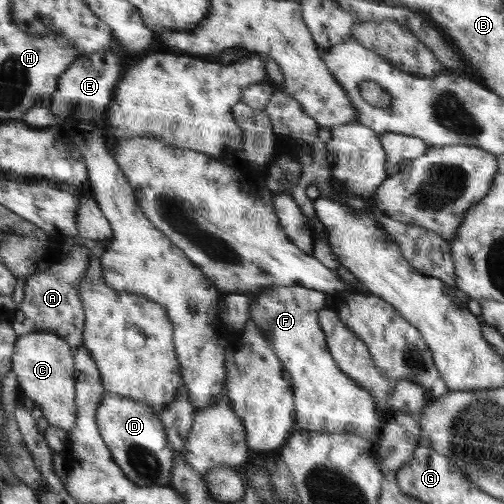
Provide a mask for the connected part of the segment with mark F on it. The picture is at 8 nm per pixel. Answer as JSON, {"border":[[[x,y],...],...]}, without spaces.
{"border":[[[266,286],[254,293],[250,316],[272,343],[276,357],[291,374],[294,384],[297,430],[352,432],[370,443],[381,440],[384,428],[376,415],[377,404],[367,390],[341,371],[328,350],[325,334],[319,325],[319,310],[325,308],[326,293],[304,286]]]}

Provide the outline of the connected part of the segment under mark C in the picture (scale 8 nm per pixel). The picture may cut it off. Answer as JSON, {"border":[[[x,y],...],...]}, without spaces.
{"border":[[[36,331],[17,337],[12,357],[11,370],[16,373],[21,392],[36,403],[50,425],[67,432],[74,429],[78,412],[74,356],[67,339],[60,338],[52,331]]]}

